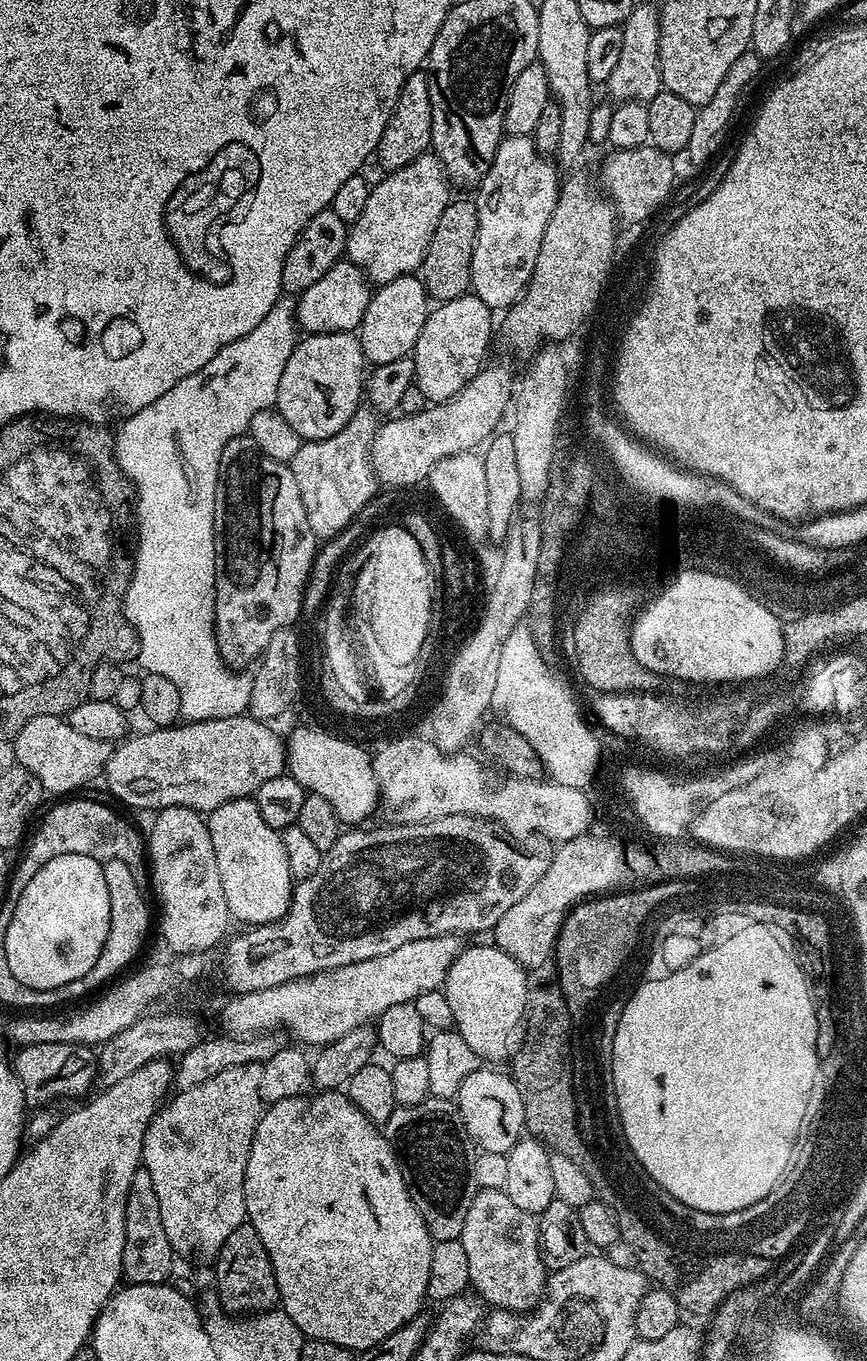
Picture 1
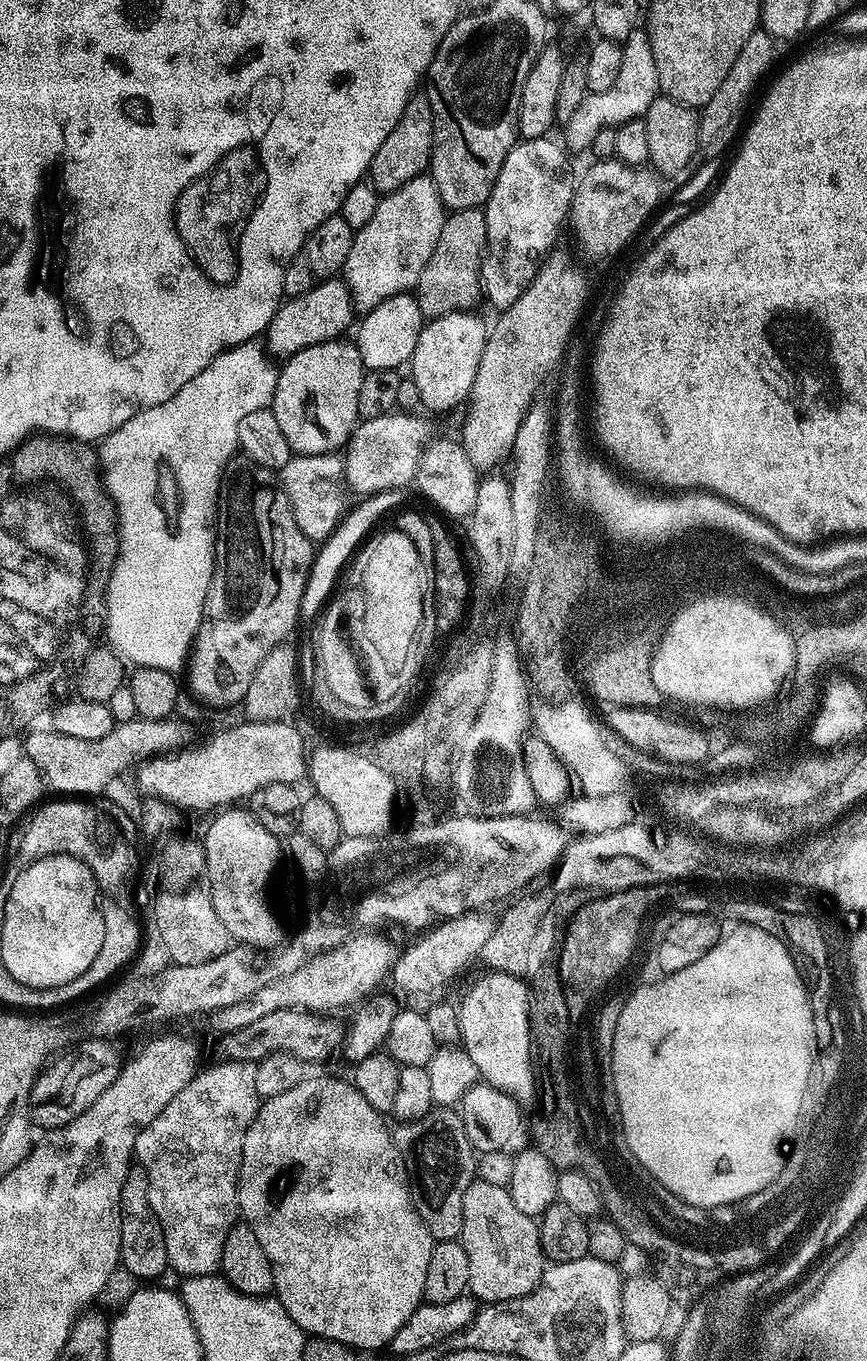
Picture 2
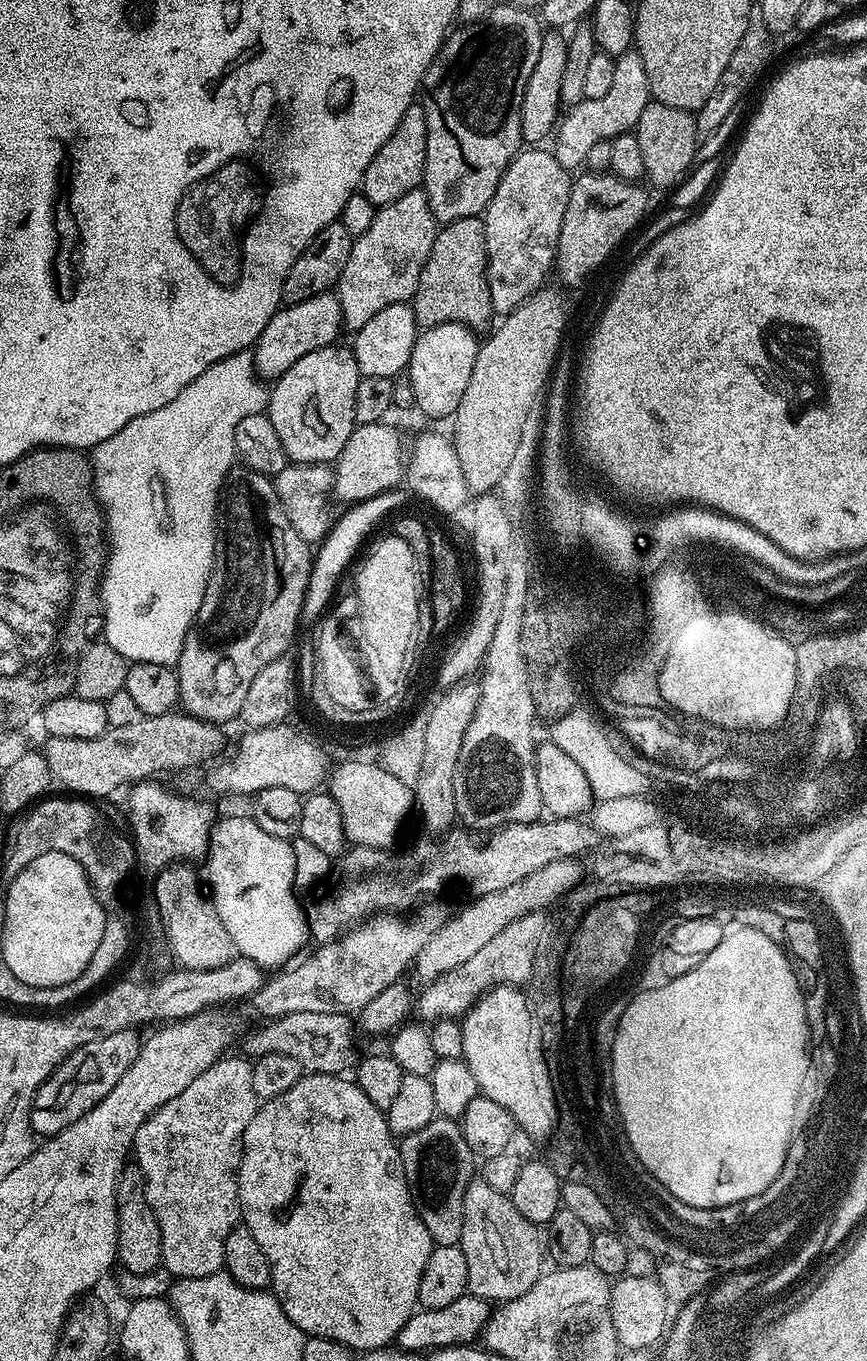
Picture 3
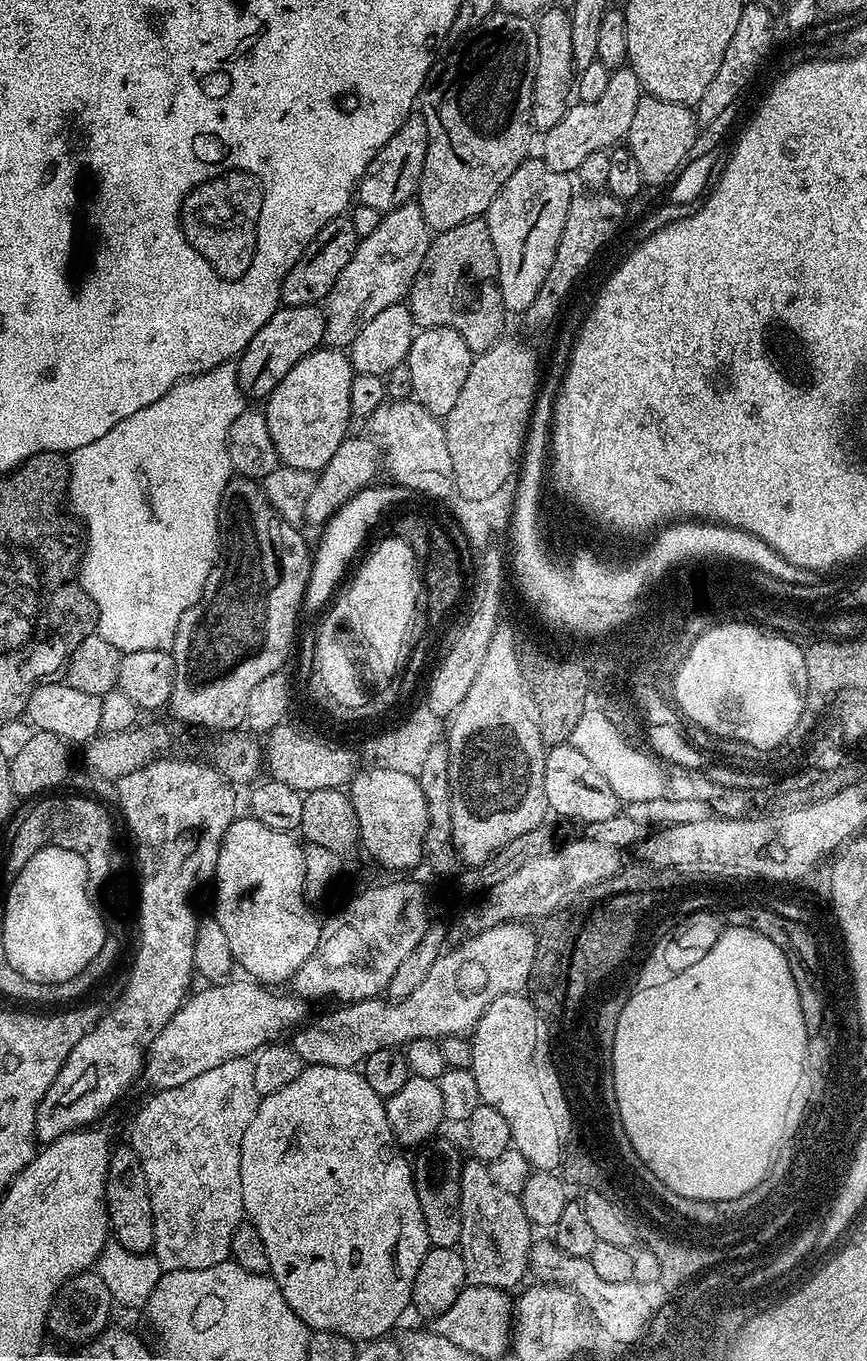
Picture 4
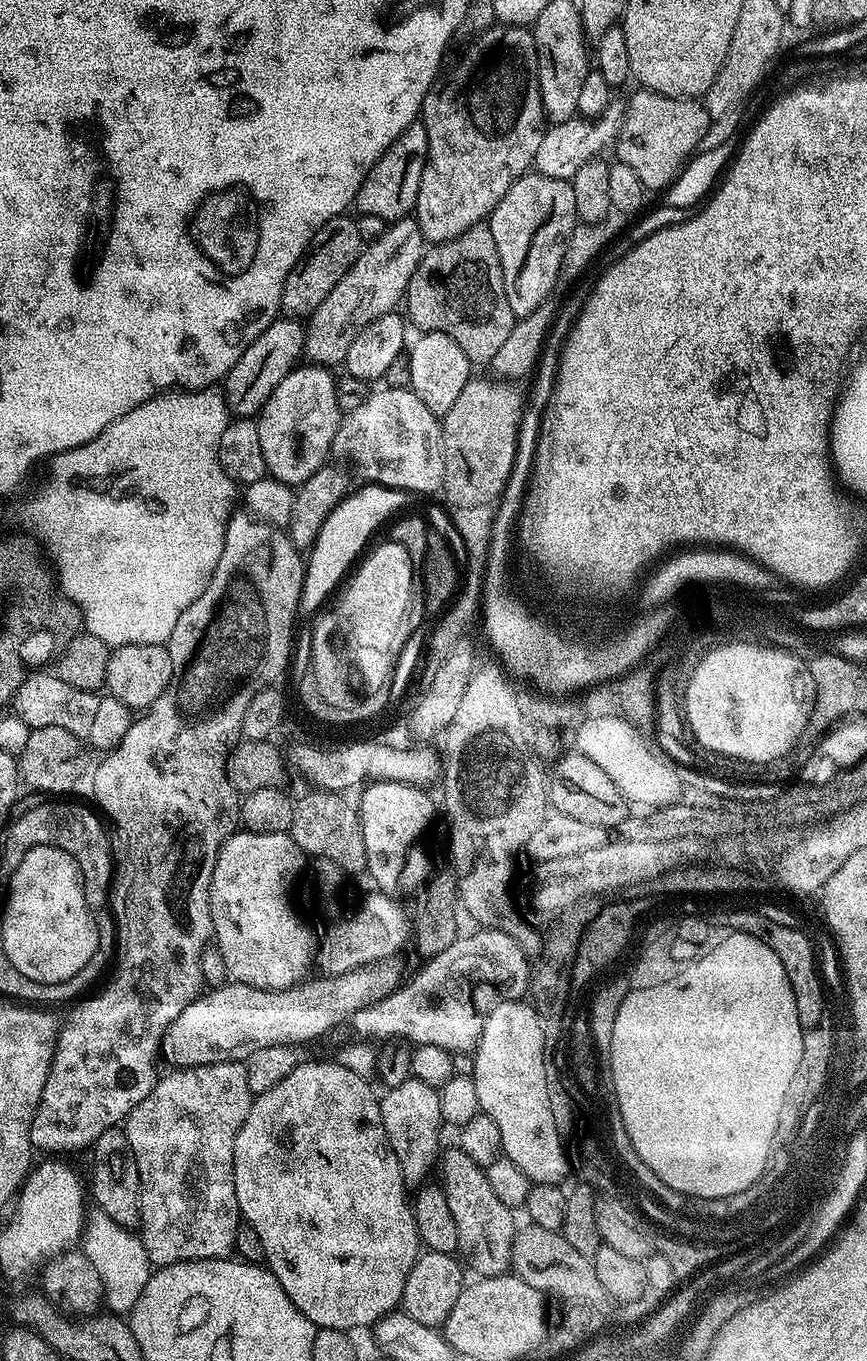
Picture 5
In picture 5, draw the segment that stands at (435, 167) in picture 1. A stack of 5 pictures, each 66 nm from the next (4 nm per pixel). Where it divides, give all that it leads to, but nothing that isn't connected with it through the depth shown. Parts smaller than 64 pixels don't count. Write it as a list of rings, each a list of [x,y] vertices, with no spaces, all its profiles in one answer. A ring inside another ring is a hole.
[[[414,218],[391,221],[382,235],[361,251],[342,282],[330,290],[326,302],[312,312],[306,324],[304,356],[316,366],[343,365],[354,338],[362,334],[364,327],[393,311],[396,303],[405,299],[410,278],[425,251],[426,241]]]

